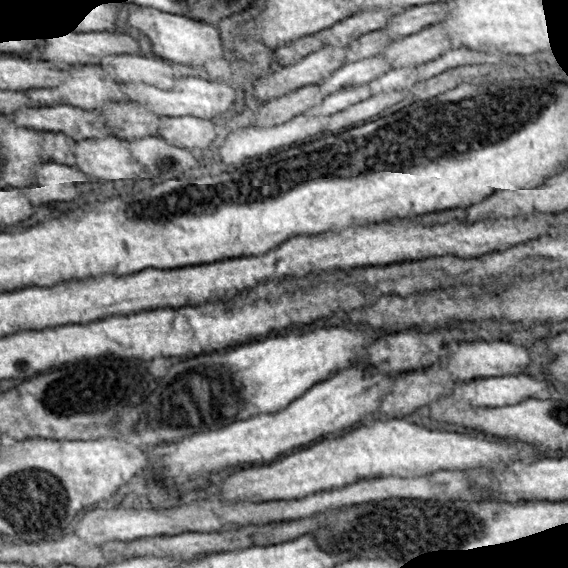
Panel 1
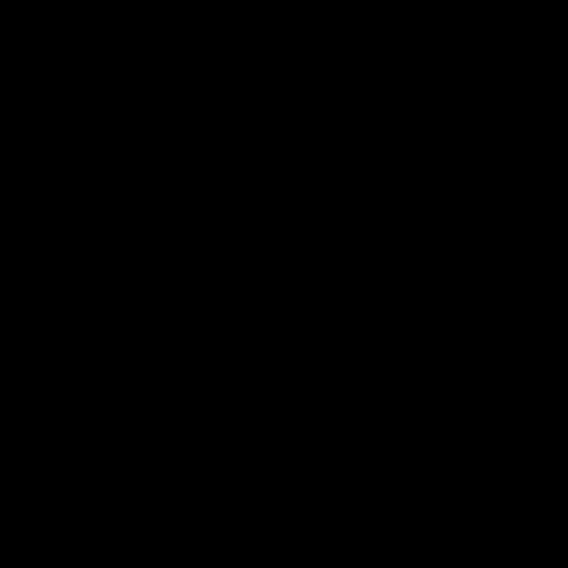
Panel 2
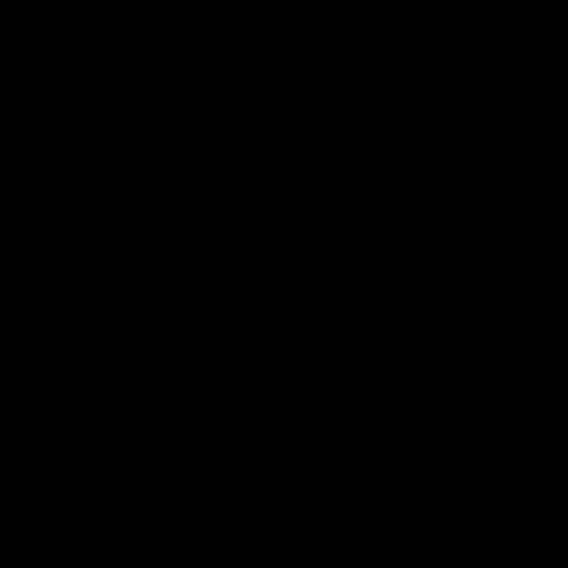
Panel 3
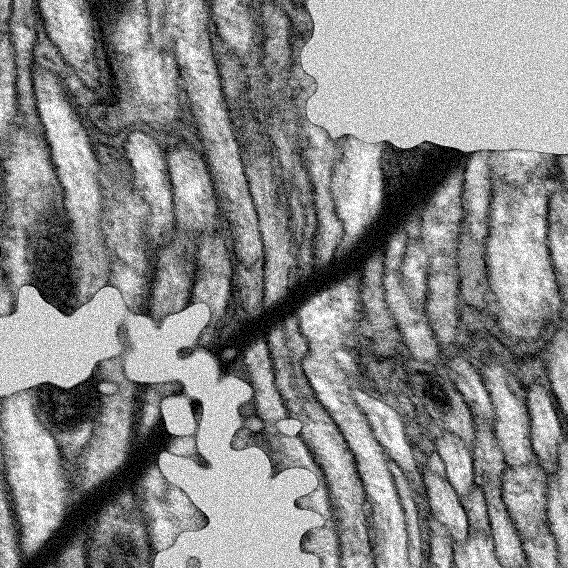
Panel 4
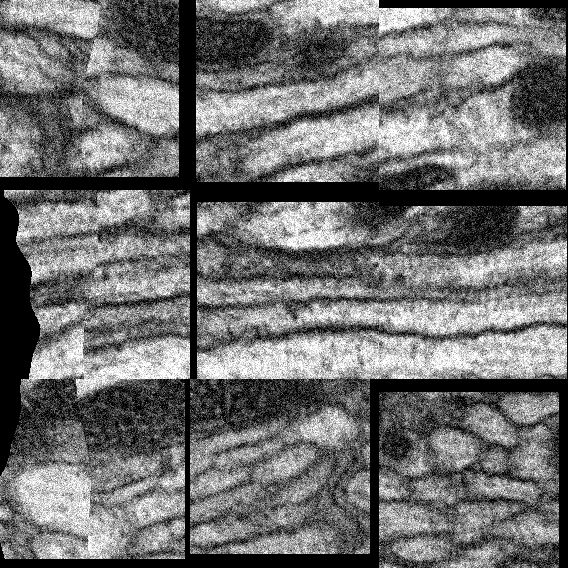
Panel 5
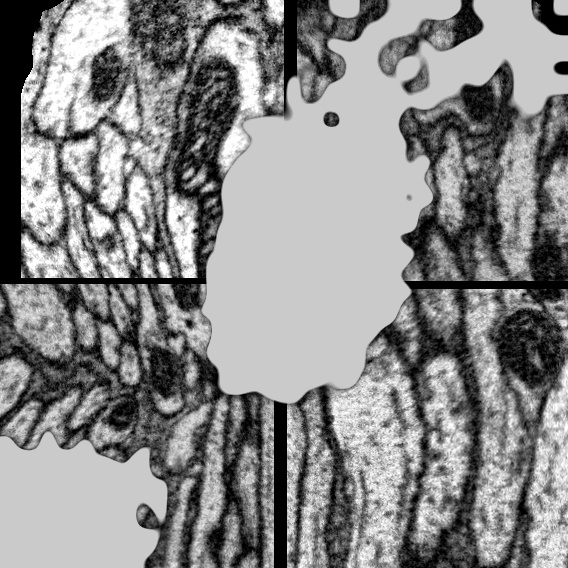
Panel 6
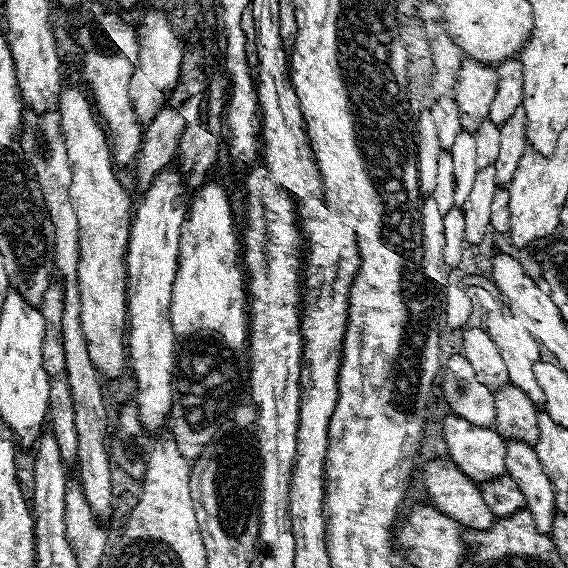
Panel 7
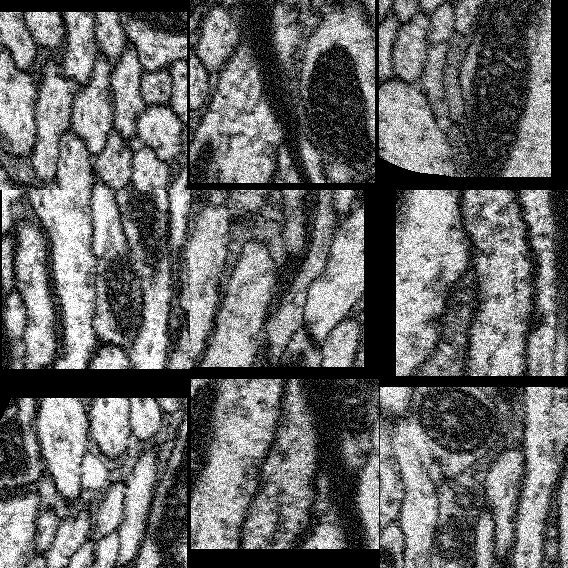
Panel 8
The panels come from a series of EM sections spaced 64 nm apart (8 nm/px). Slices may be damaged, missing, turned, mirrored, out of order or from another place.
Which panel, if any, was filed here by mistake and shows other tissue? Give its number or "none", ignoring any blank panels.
none

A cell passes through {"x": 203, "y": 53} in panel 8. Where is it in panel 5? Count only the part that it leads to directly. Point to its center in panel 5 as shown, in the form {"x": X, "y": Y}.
{"x": 524, "y": 408}

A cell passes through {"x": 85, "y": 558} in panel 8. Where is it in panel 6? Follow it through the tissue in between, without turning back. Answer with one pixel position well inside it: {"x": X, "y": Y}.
{"x": 128, "y": 232}

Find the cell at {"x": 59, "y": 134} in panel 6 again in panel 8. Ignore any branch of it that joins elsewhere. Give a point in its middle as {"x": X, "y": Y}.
{"x": 400, "y": 124}

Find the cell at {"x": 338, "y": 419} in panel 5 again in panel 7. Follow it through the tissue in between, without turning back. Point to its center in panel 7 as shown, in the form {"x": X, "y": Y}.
{"x": 434, "y": 264}

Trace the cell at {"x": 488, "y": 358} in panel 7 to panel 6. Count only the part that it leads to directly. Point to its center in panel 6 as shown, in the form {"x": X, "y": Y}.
{"x": 94, "y": 400}

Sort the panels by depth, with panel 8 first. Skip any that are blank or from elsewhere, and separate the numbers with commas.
8, 7, 1, 5, 4, 6

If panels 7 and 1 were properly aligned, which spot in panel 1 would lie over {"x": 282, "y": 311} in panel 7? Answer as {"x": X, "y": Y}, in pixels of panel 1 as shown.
{"x": 250, "y": 311}

